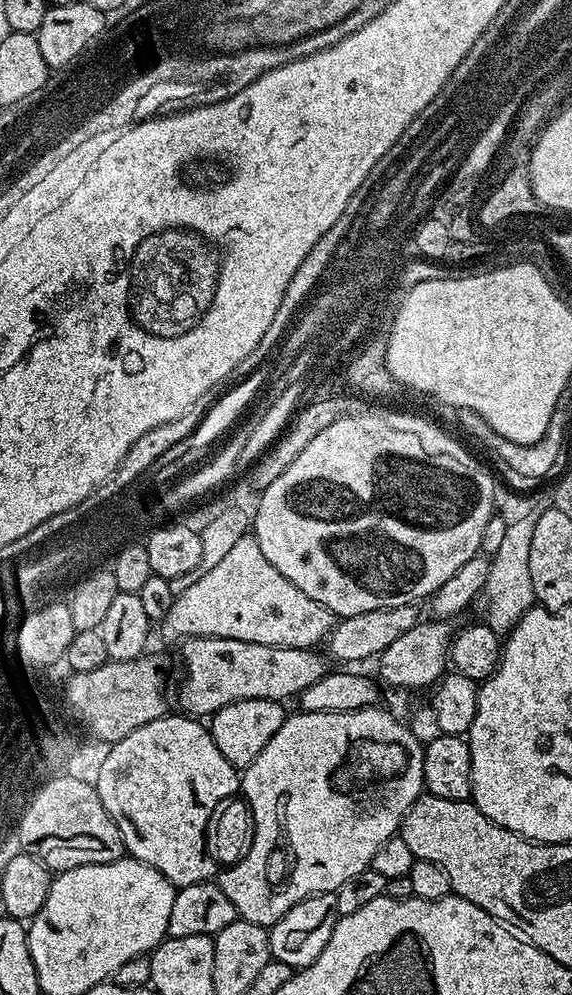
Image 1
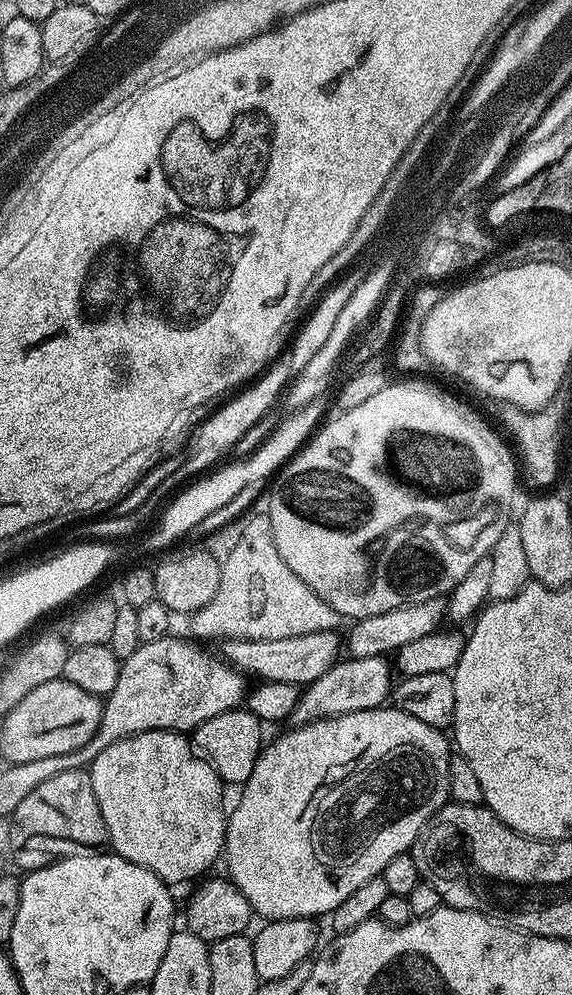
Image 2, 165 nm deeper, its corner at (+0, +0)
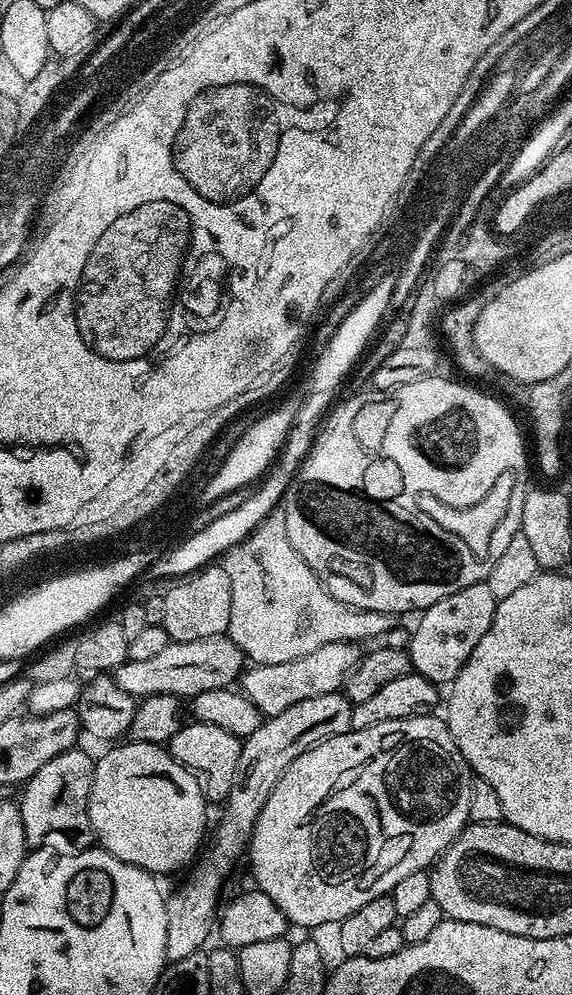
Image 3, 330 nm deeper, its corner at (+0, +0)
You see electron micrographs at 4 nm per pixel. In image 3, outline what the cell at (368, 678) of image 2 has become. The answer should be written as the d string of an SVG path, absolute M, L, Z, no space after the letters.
M337 690L328 694L318 694L314 698L306 698L305 701L296 702L289 709L282 711L277 716L269 716L264 719L254 730L254 734L243 737L240 745L240 757L238 758L238 770L236 771L236 786L230 790L228 799L223 801L224 813L220 816L220 821L216 824L216 829L211 829L208 854L199 857L200 864L196 865L192 874L180 884L177 892L168 892L164 905L166 906L166 961L181 960L190 958L190 954L201 951L208 940L208 935L213 935L218 924L218 909L221 907L220 891L224 888L224 883L228 880L228 875L232 872L232 867L236 864L236 858L245 851L246 843L250 838L253 826L256 824L258 814L266 802L266 798L274 790L274 786L280 780L280 775L298 758L306 749L314 744L319 744L322 740L328 740L338 734L346 734L352 731L352 710L353 703L348 699L343 691Z

